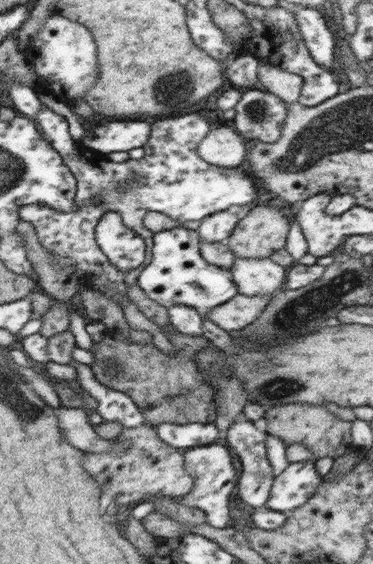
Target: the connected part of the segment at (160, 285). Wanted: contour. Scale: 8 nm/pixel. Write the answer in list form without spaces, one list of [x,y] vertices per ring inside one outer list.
[[[177,227],[163,229],[153,235],[154,258],[138,277],[137,284],[143,288],[151,300],[167,308],[171,306],[189,306],[202,316],[206,323],[206,336],[217,349],[231,347],[231,333],[223,330],[211,321],[207,314],[219,304],[234,298],[238,294],[230,269],[207,263],[200,251],[200,238],[197,230]]]

